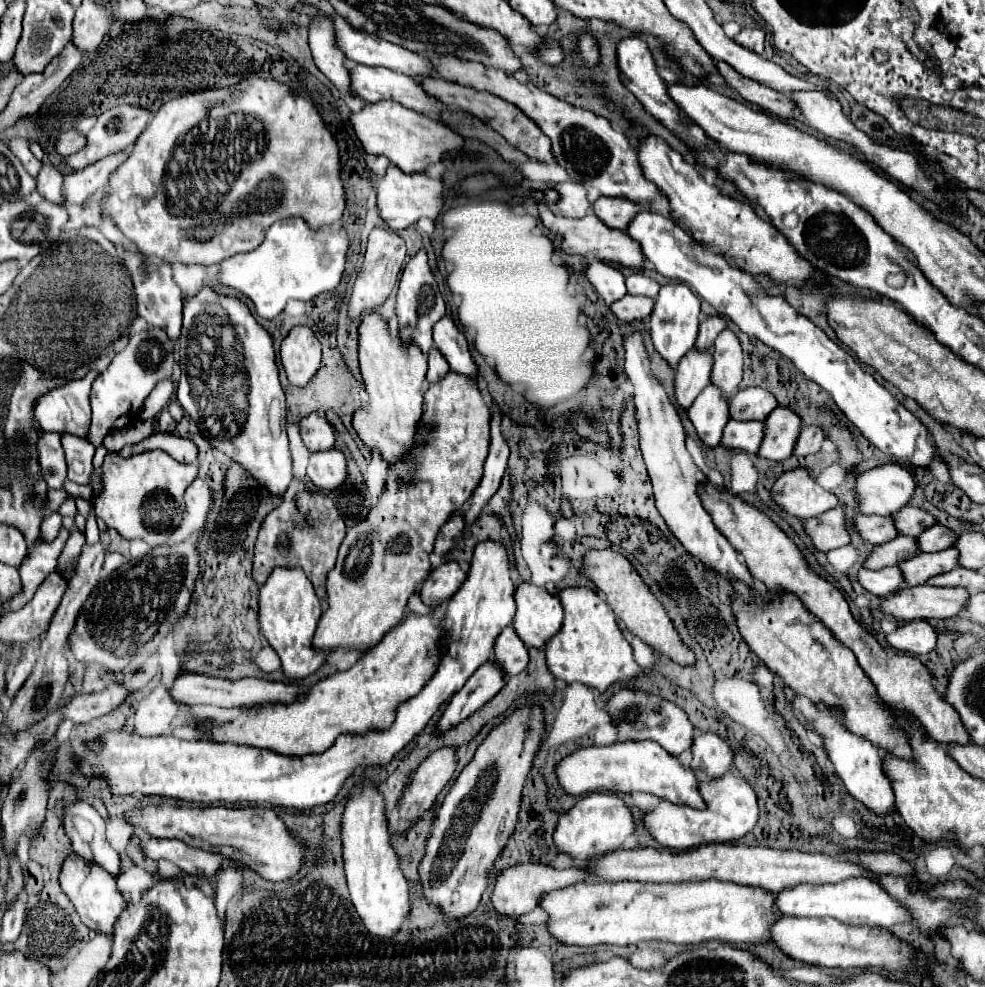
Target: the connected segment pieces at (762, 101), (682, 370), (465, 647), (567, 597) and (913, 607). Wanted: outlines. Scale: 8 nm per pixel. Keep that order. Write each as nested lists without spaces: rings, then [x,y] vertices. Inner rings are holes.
[[[717,62],[717,68],[719,68],[719,74],[725,78],[727,86],[737,90],[747,102],[763,108],[765,112],[769,112],[781,120],[787,120],[787,122],[795,120],[795,116],[793,116],[795,102],[791,100],[791,96],[783,96],[765,84],[757,84],[755,80],[743,78],[725,62]]]
[[[691,350],[679,364],[675,372],[675,402],[679,408],[687,410],[701,390],[709,384],[713,356],[709,350]]]
[[[481,542],[475,548],[469,576],[465,584],[459,588],[459,592],[449,600],[445,616],[441,618],[441,654],[439,654],[439,664],[431,680],[421,688],[417,696],[411,700],[405,700],[405,704],[397,706],[395,720],[389,728],[383,730],[371,730],[365,734],[341,734],[337,736],[335,744],[327,748],[321,754],[305,754],[299,758],[291,756],[281,756],[271,750],[259,750],[251,746],[237,746],[237,744],[215,744],[215,742],[187,742],[179,740],[173,736],[137,736],[133,732],[107,732],[105,736],[97,738],[99,750],[95,752],[93,760],[89,760],[89,754],[95,746],[95,742],[89,742],[85,748],[73,748],[73,760],[77,762],[77,770],[81,772],[83,778],[99,778],[105,780],[113,794],[155,794],[155,796],[167,796],[167,798],[177,798],[177,800],[187,800],[195,804],[205,804],[211,806],[215,802],[269,802],[273,806],[281,808],[297,808],[297,810],[307,810],[315,806],[323,806],[335,800],[339,790],[343,788],[345,780],[357,770],[357,768],[367,768],[367,766],[379,766],[385,768],[395,754],[399,754],[433,718],[433,714],[441,708],[441,704],[449,702],[451,696],[469,680],[469,676],[485,664],[493,656],[493,644],[497,636],[503,632],[505,626],[511,624],[511,618],[515,616],[515,600],[513,600],[515,586],[511,582],[511,572],[509,572],[509,560],[507,560],[507,550],[497,544],[497,542]]]
[[[565,588],[559,592],[559,600],[565,608],[565,622],[559,634],[555,634],[547,646],[545,646],[545,656],[547,656],[547,666],[553,672],[555,678],[573,684],[573,682],[581,682],[589,688],[597,688],[599,694],[603,694],[607,688],[611,688],[615,682],[629,682],[637,676],[641,676],[643,670],[635,660],[633,660],[633,650],[629,646],[629,642],[623,638],[615,614],[613,610],[607,608],[605,600],[601,600],[591,588]]]
[[[929,584],[899,588],[897,594],[883,596],[879,610],[895,620],[951,618],[963,612],[969,592],[965,588],[937,588]]]

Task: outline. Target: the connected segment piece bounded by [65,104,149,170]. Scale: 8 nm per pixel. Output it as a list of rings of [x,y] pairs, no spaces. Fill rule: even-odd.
[[[117,106],[107,110],[105,114],[101,114],[97,118],[97,124],[91,128],[91,132],[87,132],[87,144],[81,152],[75,152],[73,156],[65,158],[65,164],[73,170],[81,170],[105,156],[111,156],[115,152],[123,152],[123,150],[131,150],[131,146],[135,144],[135,140],[139,138],[139,134],[145,130],[149,122],[149,110],[143,108],[133,108],[133,106]]]

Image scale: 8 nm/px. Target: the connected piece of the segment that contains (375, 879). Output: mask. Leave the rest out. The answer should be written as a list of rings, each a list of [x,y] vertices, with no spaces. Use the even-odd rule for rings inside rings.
[[[363,782],[361,794],[353,794],[343,812],[343,858],[345,874],[351,892],[351,902],[361,916],[367,930],[377,938],[391,938],[399,932],[409,914],[409,890],[407,880],[399,868],[399,858],[391,848],[391,836],[387,832],[385,804],[381,792]]]

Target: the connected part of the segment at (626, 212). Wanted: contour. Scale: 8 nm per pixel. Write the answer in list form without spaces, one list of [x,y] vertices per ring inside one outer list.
[[[601,196],[599,200],[593,202],[593,212],[597,214],[597,218],[601,222],[605,222],[609,228],[617,228],[617,230],[625,230],[629,226],[629,220],[633,220],[633,216],[637,212],[647,212],[649,208],[643,204],[637,204],[629,198],[609,198],[609,196]]]

